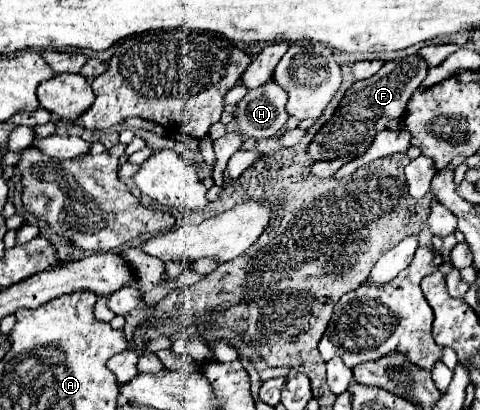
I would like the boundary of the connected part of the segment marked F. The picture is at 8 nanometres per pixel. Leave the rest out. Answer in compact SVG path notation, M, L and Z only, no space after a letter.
M413 54L413 56L403 58L401 62L387 62L375 76L355 82L345 92L341 104L337 106L337 110L333 112L329 122L323 124L319 128L319 132L315 134L315 138L307 150L309 156L315 162L321 162L321 160L343 158L349 154L357 154L357 156L365 154L369 150L369 146L373 144L375 134L385 130L389 126L389 122L399 120L403 116L407 100L411 98L415 88L421 86L421 82L427 76L427 70L429 70L429 66L423 60L419 60L419 56Z

